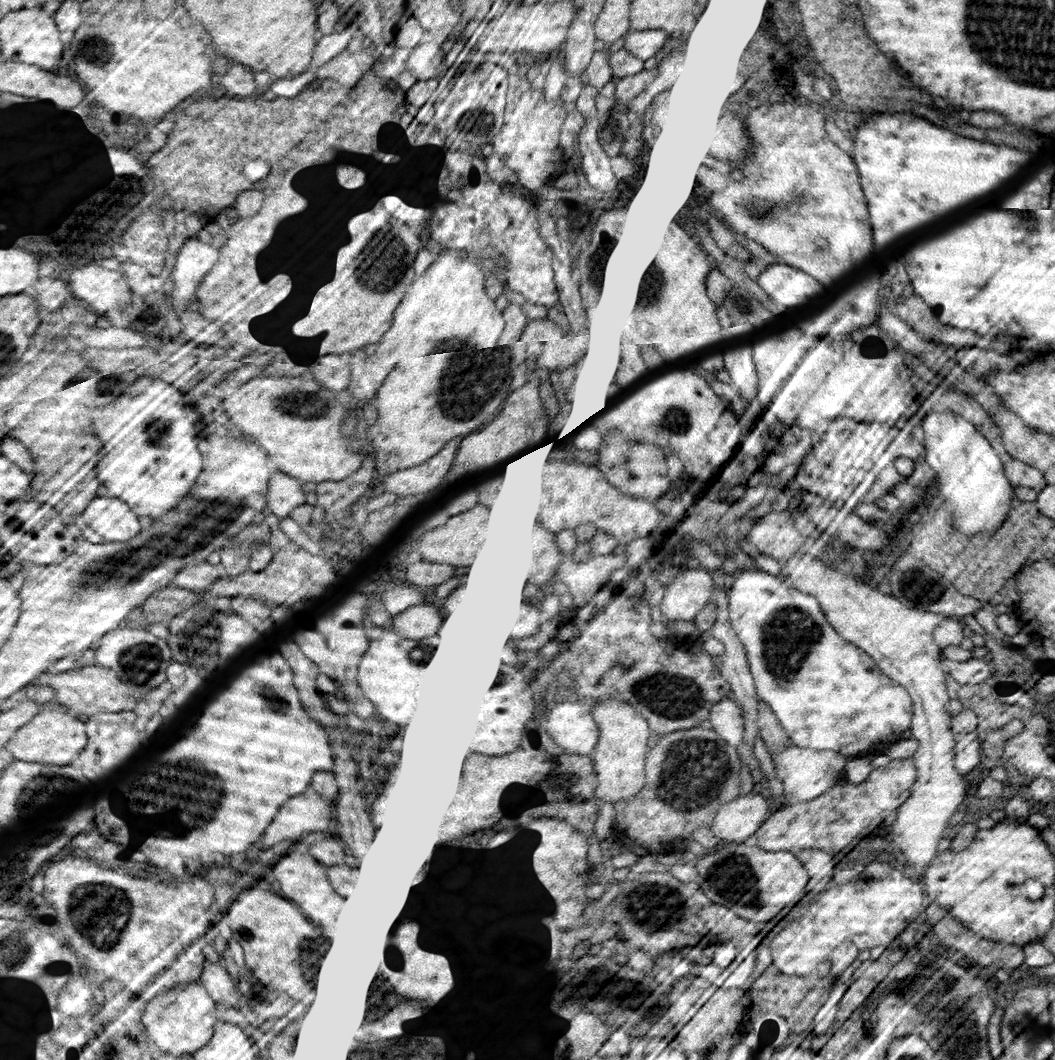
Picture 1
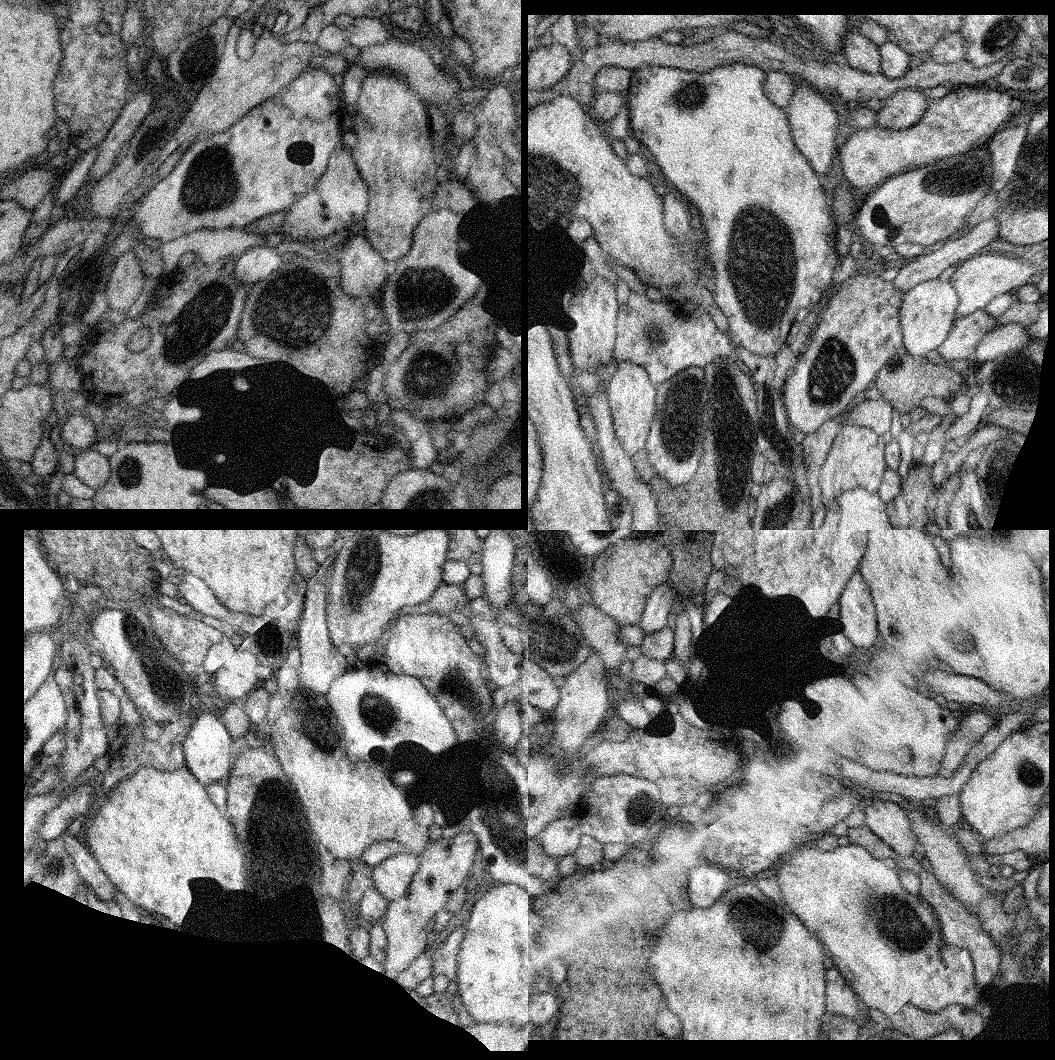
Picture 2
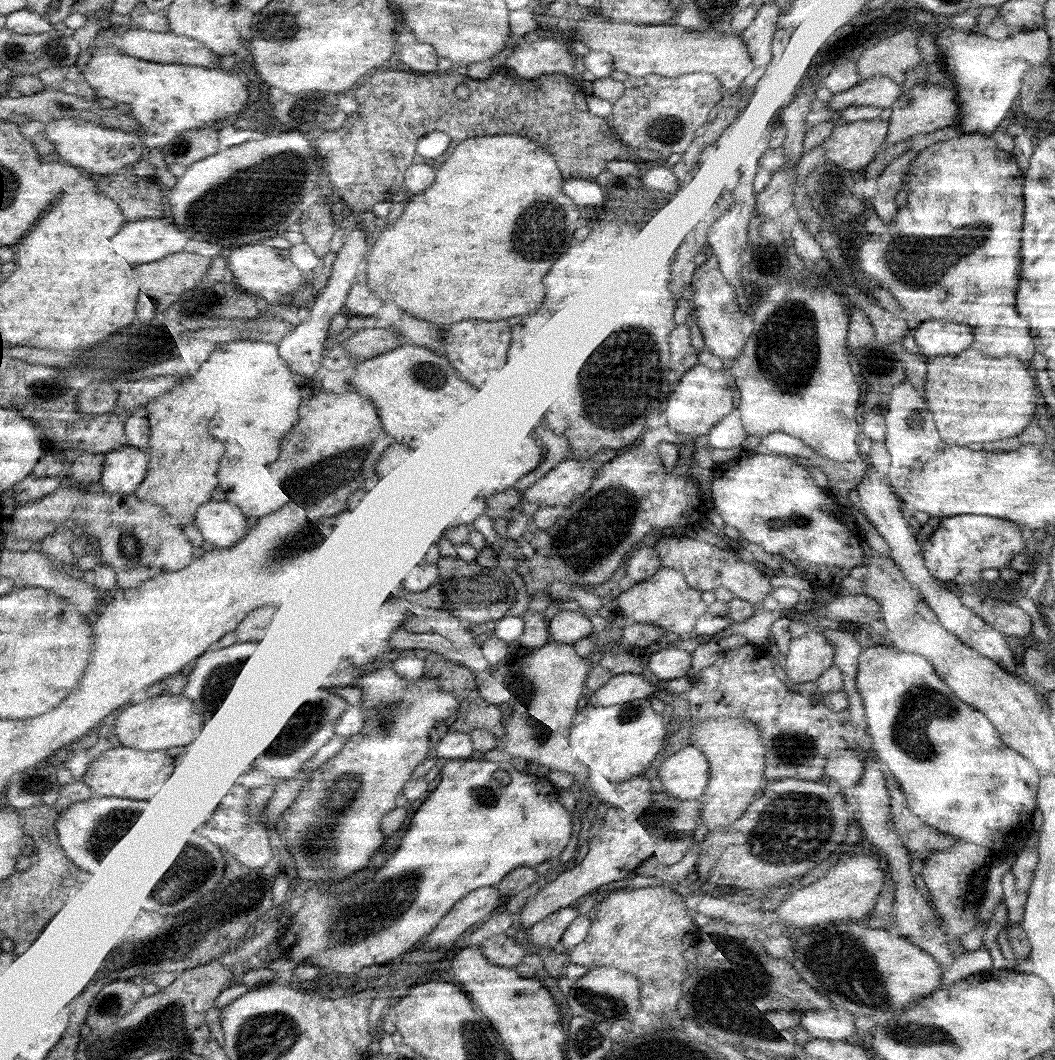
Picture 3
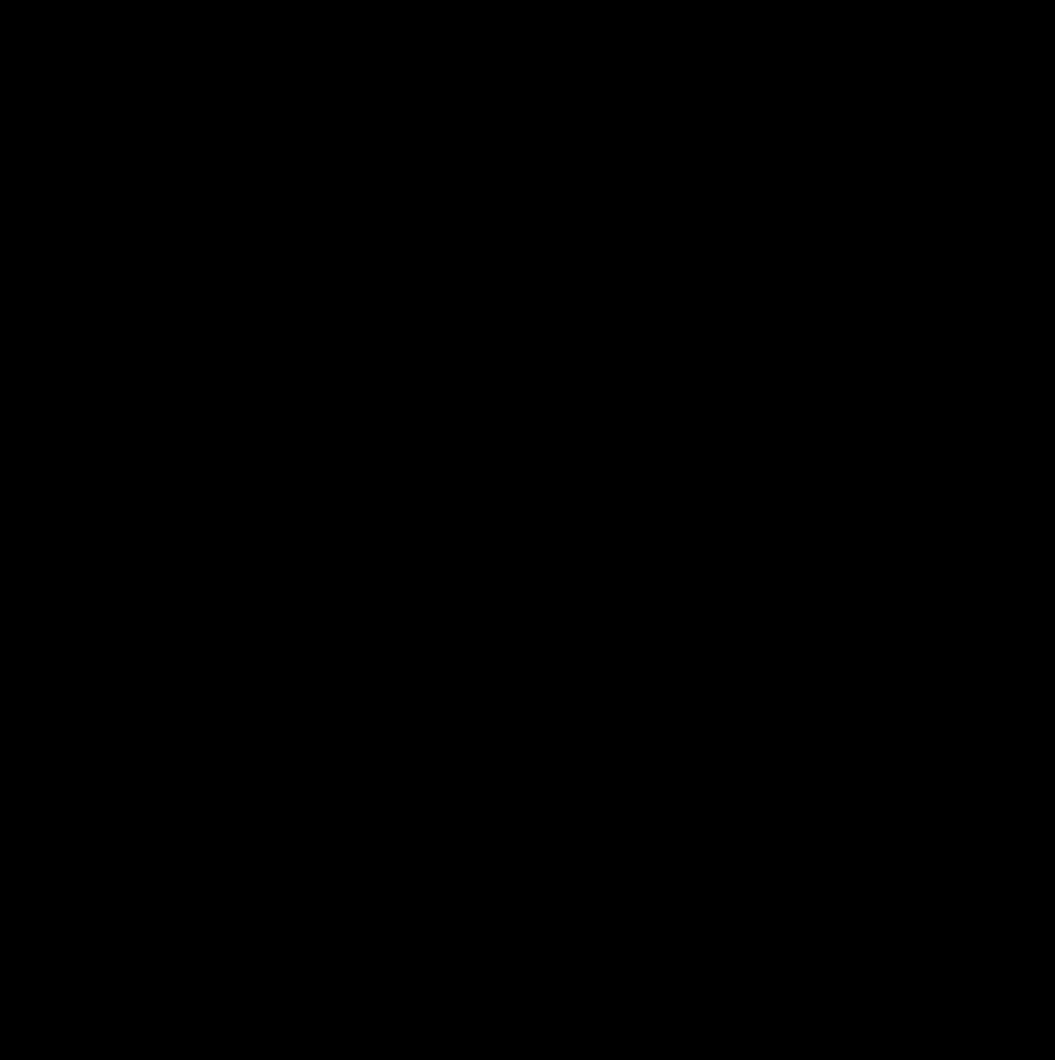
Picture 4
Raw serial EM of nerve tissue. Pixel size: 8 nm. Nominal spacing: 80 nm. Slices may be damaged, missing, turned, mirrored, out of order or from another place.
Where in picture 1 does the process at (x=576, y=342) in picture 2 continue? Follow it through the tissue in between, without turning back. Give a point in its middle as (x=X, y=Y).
(x=93, y=691)

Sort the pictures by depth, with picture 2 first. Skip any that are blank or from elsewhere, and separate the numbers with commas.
2, 1, 3

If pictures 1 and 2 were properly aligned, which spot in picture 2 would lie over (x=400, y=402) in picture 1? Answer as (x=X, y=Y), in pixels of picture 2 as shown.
(x=886, y=986)

